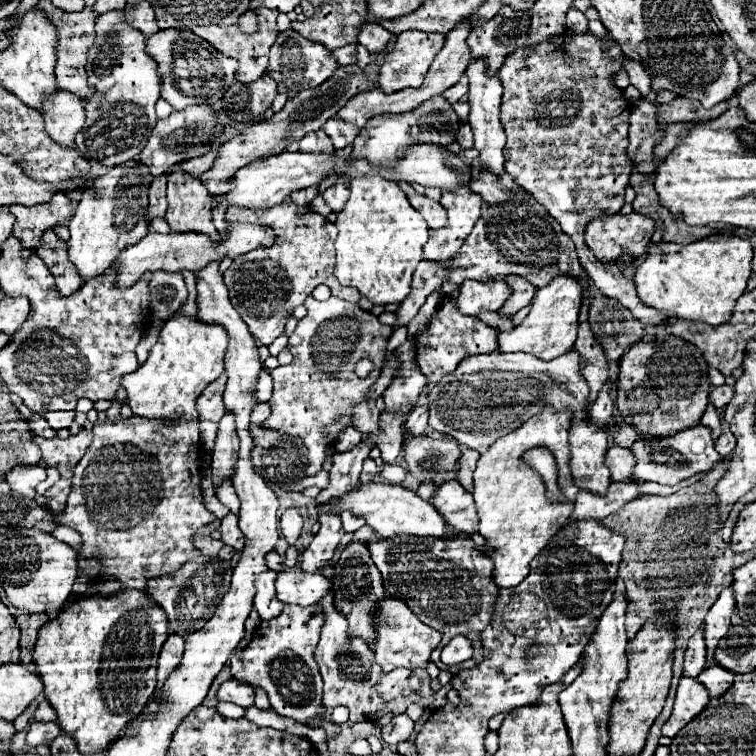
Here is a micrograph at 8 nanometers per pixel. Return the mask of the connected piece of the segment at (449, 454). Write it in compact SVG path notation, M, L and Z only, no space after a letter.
M405 435L403 437L405 463L419 481L449 477L457 469L461 447L447 435L437 437Z

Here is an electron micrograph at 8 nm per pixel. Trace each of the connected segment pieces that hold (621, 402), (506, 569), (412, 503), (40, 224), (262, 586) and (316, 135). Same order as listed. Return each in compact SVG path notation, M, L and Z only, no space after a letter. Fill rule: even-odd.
M667 337L657 343L635 343L619 361L617 413L625 423L637 427L637 431L657 437L669 437L695 427L709 403L707 369L703 353L679 337Z
M545 407L533 419L525 421L517 431L497 439L479 459L475 469L475 489L473 497L479 513L479 533L487 539L487 547L495 549L487 555L495 563L493 581L497 587L519 585L529 575L531 559L547 547L551 537L569 521L573 511L573 499L577 487L569 471L569 427L573 421L571 411L553 411ZM533 447L545 447L553 453L557 467L561 469L559 487L563 491L563 501L553 501L545 497L545 483L537 471L533 471L525 461L525 451Z
M367 483L361 485L357 491L343 495L339 501L321 507L325 511L335 509L335 511L345 511L349 509L353 515L359 515L371 525L379 535L383 537L397 537L397 535L417 535L417 537L451 537L447 529L447 521L439 515L433 503L423 501L417 493L411 489L405 489L401 485L391 485L391 483Z
M57 193L51 203L41 203L33 207L13 205L9 211L17 217L13 225L13 235L29 249L37 249L41 237L47 229L55 225L67 225L73 215L73 205L67 195Z
M265 571L255 579L255 611L261 619L273 619L283 611L283 603L275 597L275 571Z
M323 129L307 133L299 141L299 145L301 145L301 151L305 151L305 153L333 153L335 151L333 143L329 143L329 137L325 135Z

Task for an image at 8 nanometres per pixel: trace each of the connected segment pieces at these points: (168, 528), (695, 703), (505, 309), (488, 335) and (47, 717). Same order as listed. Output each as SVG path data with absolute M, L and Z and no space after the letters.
M145 417L121 419L117 423L97 421L93 443L75 467L73 487L67 509L55 515L59 525L75 529L83 537L79 553L79 571L97 577L115 577L123 587L145 591L147 579L177 571L187 559L199 555L191 545L193 533L217 517L205 509L201 495L199 461L199 423L197 421L155 421Z
M681 677L675 697L675 707L669 717L669 721L663 725L665 737L675 737L691 719L695 719L709 703L709 693L705 691L705 685L701 685L697 679Z
M509 275L509 277L505 277L505 281L513 287L513 293L505 301L505 305L499 309L499 315L511 319L519 309L523 309L525 305L531 303L531 299L533 299L533 295L535 295L537 289L529 281L525 281L525 279L517 277L517 275Z
M445 297L441 301L441 307L437 313L431 317L429 325L421 335L415 339L417 347L417 365L421 373L429 381L439 381L447 373L453 373L455 367L459 365L461 359L469 355L479 355L479 353L493 353L497 351L497 331L479 321L477 317L467 317L457 311L457 303L453 297Z
M43 699L35 711L35 721L55 721L55 719L57 719L55 709L47 703L47 699Z

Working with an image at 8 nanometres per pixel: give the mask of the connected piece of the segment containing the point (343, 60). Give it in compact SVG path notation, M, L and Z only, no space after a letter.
M351 43L351 45L339 47L333 51L333 55L339 61L339 65L353 65L353 63L357 63L357 45Z

